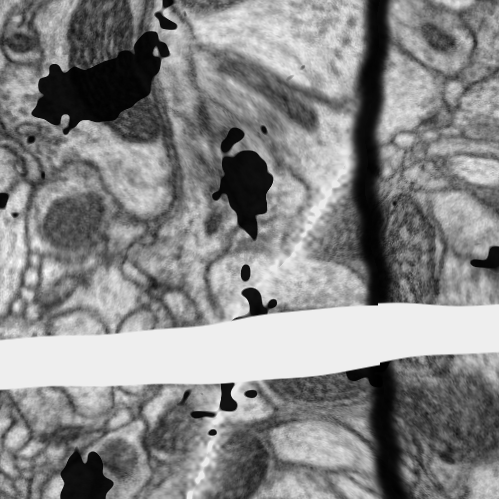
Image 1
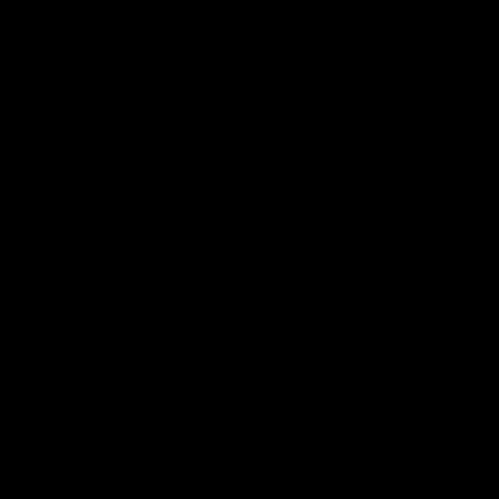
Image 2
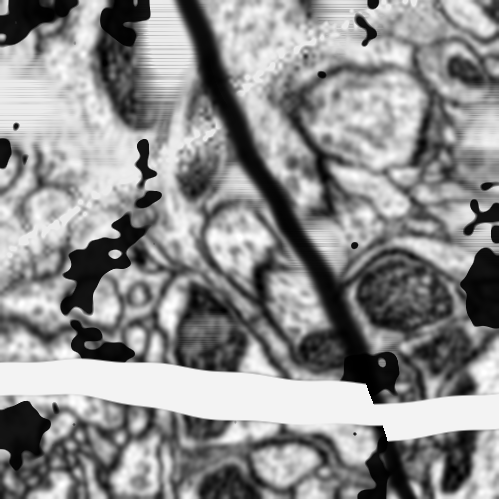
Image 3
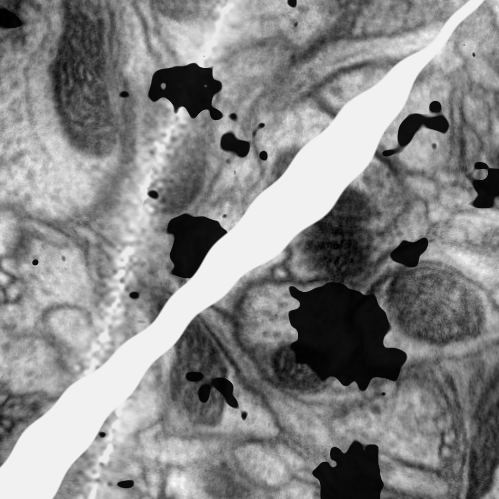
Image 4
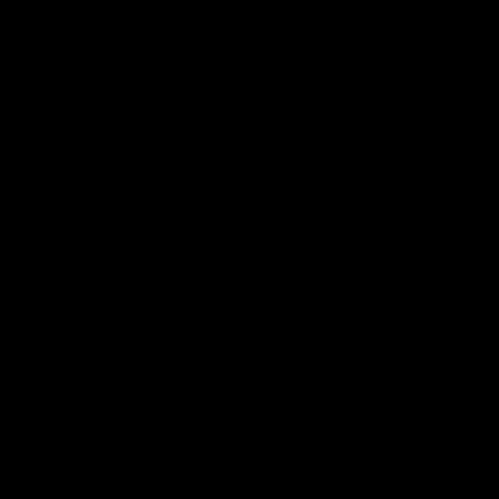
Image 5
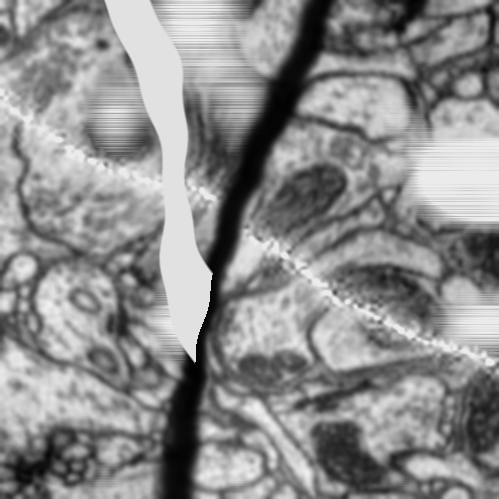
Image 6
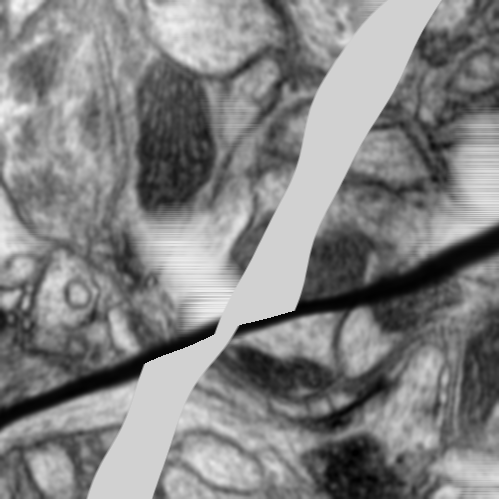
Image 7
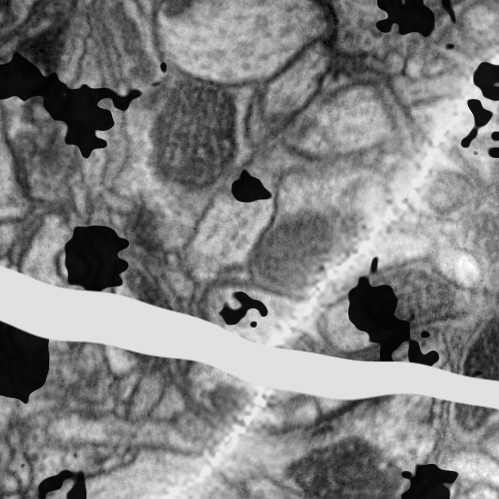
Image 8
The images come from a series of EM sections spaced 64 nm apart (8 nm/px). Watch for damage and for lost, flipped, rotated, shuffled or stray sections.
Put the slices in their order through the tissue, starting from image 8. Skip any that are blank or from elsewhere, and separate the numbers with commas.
8, 7, 6, 4, 3, 1

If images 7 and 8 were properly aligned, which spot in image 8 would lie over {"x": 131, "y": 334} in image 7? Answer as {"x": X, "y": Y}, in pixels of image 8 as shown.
{"x": 131, "y": 358}

